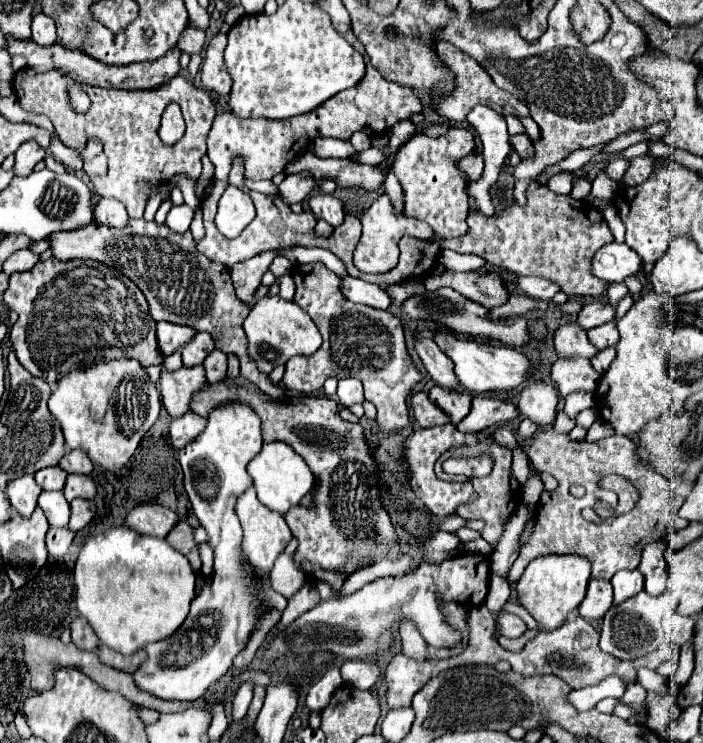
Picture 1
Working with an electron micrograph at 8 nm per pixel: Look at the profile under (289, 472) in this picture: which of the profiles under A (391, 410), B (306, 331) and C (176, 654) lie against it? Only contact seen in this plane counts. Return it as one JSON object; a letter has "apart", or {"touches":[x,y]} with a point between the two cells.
{"A":"apart","B":"apart","C":{"touches":[248,464]}}

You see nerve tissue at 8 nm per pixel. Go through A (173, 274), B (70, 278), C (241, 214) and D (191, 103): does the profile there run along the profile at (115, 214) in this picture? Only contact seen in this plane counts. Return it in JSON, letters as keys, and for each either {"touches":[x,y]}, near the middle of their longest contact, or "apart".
{"A":{"touches":[110,226]},"B":"apart","C":"apart","D":{"touches":[121,202]}}

